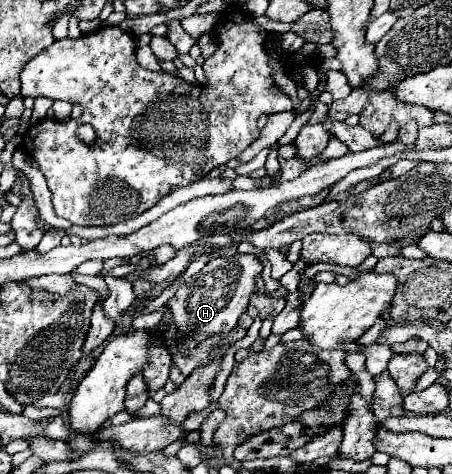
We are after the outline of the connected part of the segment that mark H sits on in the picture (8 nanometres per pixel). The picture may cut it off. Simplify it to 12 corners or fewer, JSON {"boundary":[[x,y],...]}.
{"boundary":[[255,255],[211,259],[161,307],[179,355],[245,313]]}

